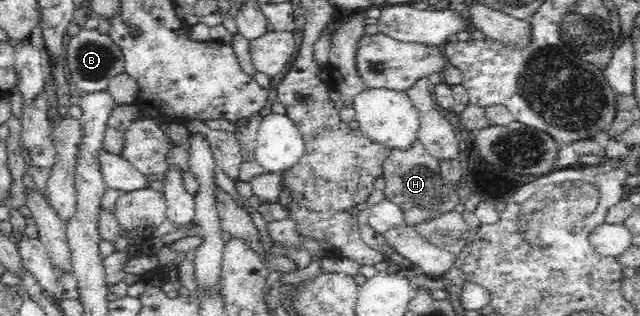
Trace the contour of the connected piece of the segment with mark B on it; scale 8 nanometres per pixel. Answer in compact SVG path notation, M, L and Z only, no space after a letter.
M79 26L78 32L72 34L67 46L68 55L64 59L70 69L72 86L77 93L108 92L110 81L125 69L122 50L98 29L89 30Z

